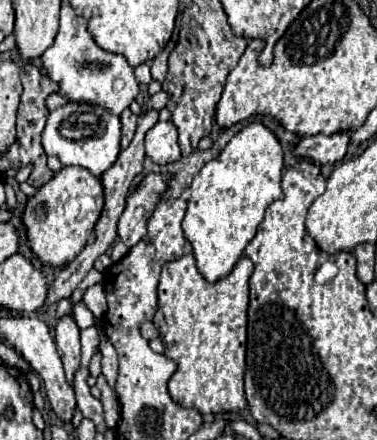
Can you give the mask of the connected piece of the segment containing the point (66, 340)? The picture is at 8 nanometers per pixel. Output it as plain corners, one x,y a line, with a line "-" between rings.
71,312
61,316
55,324
55,344
57,352
63,360
65,376
69,382
73,382
75,368
79,368
81,362
81,344
79,344
79,326

